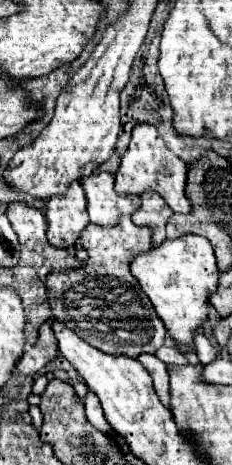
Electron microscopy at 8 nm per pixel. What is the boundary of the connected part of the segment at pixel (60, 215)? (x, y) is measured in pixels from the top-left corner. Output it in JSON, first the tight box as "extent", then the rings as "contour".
{"extent":[46,182,90,248],"contour":[[[72,182],[66,196],[48,200],[46,220],[48,220],[48,240],[52,246],[72,248],[76,244],[80,232],[90,222],[80,182]]]}

